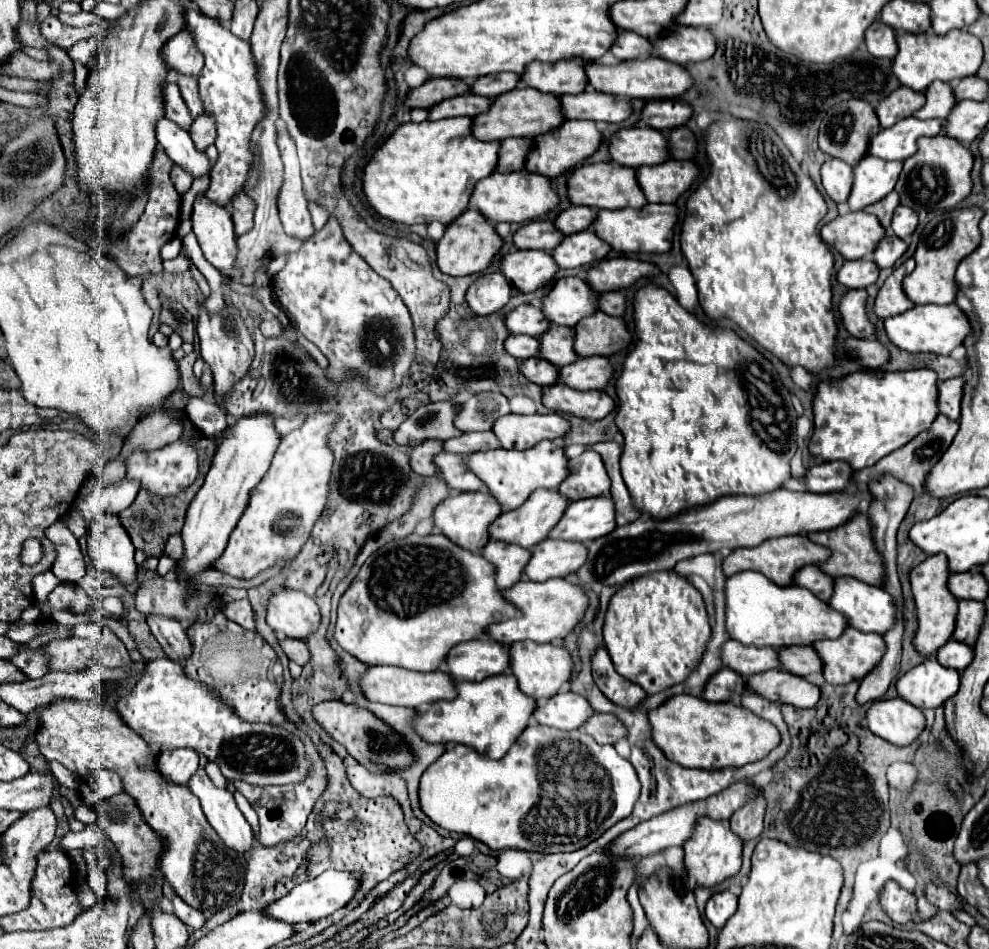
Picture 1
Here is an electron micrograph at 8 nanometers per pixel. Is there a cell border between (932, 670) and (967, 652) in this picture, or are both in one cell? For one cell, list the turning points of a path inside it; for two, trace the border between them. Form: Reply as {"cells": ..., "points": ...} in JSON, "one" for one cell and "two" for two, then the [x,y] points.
{"cells":"two","points":[[935,657],[938,660],[938,663],[940,663],[940,665],[956,669],[956,671],[958,671],[960,675]]}

